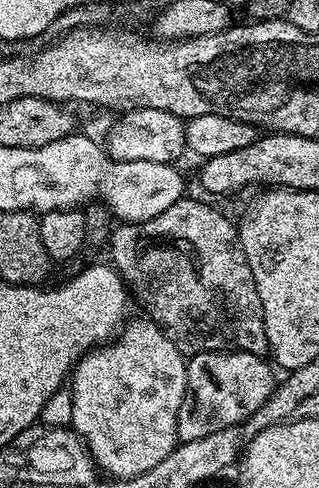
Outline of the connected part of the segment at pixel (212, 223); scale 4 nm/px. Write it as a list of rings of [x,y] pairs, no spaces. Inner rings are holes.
[[[185,198],[174,202],[170,210],[150,218],[146,222],[130,224],[120,222],[112,232],[112,257],[110,263],[123,276],[131,289],[140,295],[147,315],[178,346],[186,358],[203,352],[268,352],[266,322],[262,310],[262,298],[258,298],[258,286],[254,274],[250,274],[250,262],[242,250],[237,225],[232,224],[216,209],[200,200]]]

